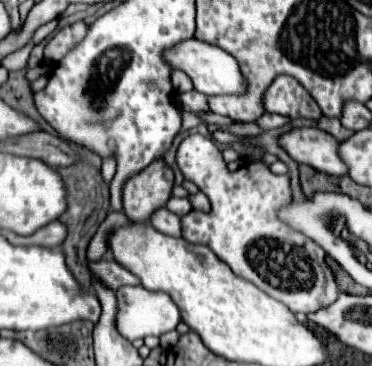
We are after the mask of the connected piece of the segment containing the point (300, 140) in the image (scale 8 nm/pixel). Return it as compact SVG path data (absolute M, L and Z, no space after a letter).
M296 128L280 138L284 150L298 162L328 176L346 176L348 166L340 158L340 142L320 128Z

